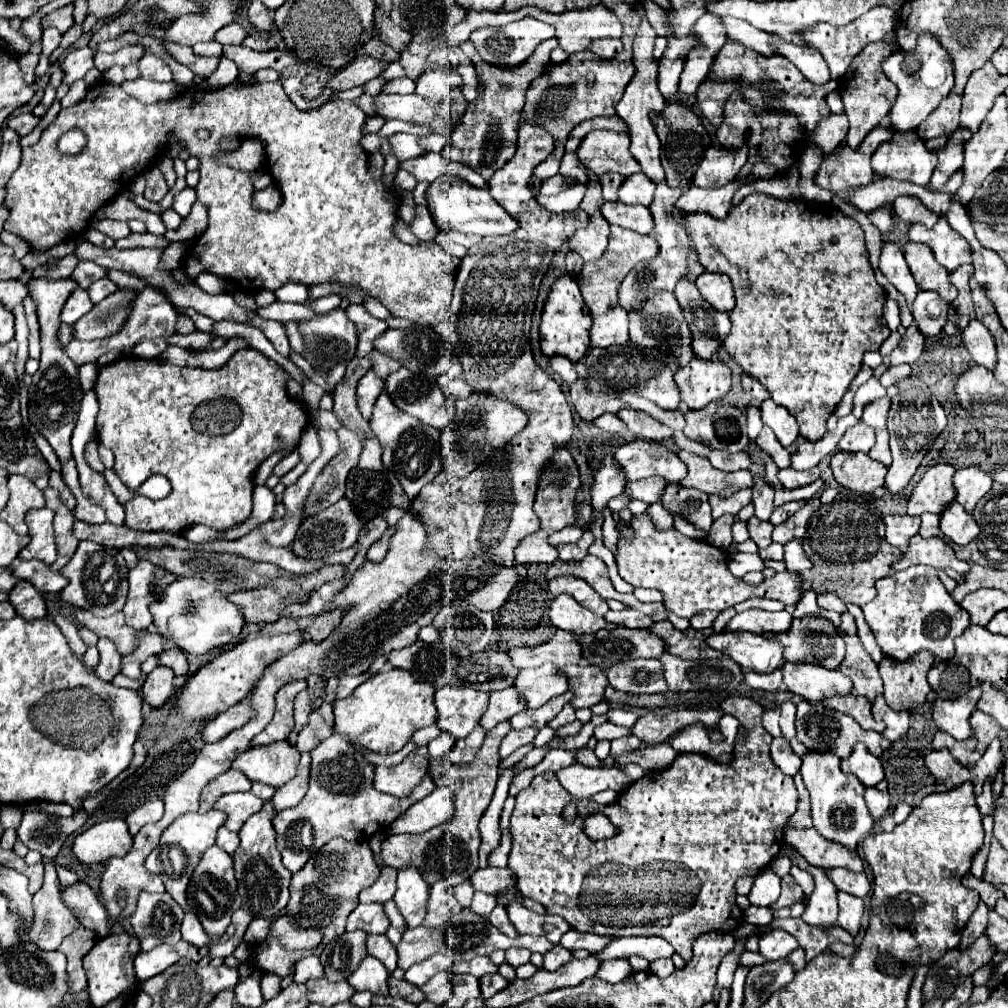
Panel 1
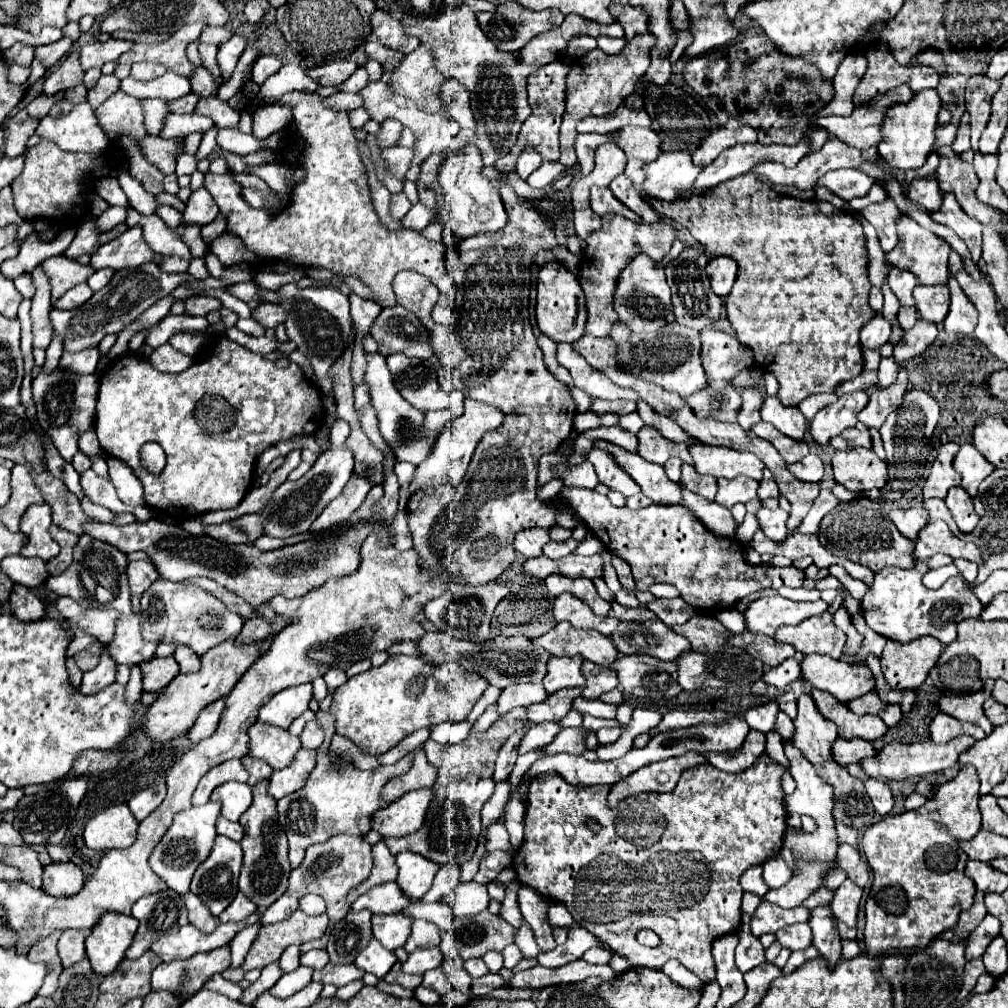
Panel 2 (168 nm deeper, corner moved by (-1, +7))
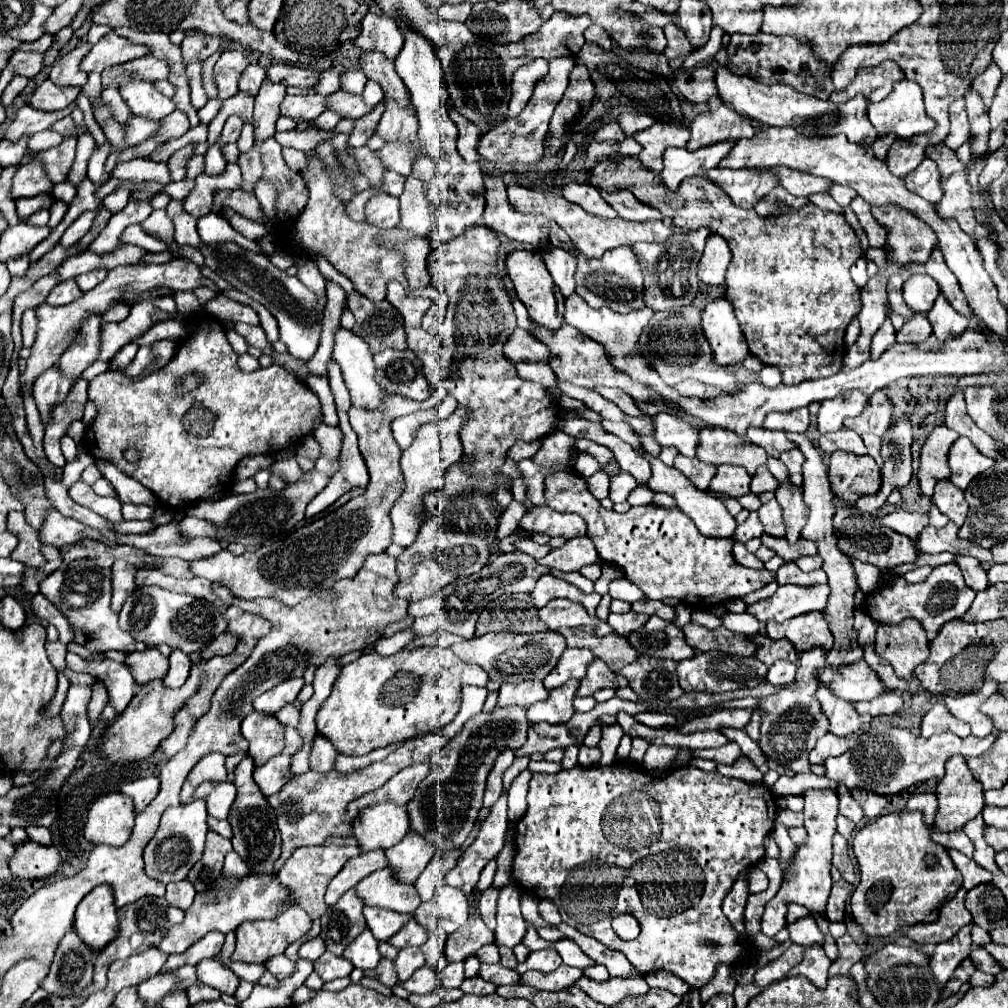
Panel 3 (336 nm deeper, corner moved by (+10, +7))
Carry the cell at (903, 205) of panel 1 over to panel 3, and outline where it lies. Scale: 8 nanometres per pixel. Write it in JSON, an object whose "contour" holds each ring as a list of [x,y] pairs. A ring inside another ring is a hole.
{"contour":[[[924,159],[912,173],[908,173],[908,177],[904,177],[904,183],[908,191],[920,195],[928,203],[938,203],[942,197],[940,173],[932,159]]]}

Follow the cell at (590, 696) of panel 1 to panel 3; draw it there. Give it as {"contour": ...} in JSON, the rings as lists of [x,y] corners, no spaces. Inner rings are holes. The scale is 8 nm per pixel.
{"contour":[[[596,659],[596,661],[592,661],[592,665],[588,665],[588,673],[580,681],[576,695],[588,697],[596,689],[602,689],[602,687],[626,687],[626,685],[628,685],[626,679],[622,679],[614,671],[610,671],[602,659]]]}

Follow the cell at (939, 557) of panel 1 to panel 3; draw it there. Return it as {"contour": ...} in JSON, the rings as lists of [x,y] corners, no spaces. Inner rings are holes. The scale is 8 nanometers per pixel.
{"contour":[[[948,521],[948,525],[940,527],[940,529],[928,525],[920,533],[920,539],[916,541],[916,547],[918,547],[920,553],[950,551],[954,555],[970,555],[970,557],[976,557],[980,563],[992,561],[990,549],[982,549],[978,543],[958,539],[956,531],[958,531],[958,527],[952,521]]]}

